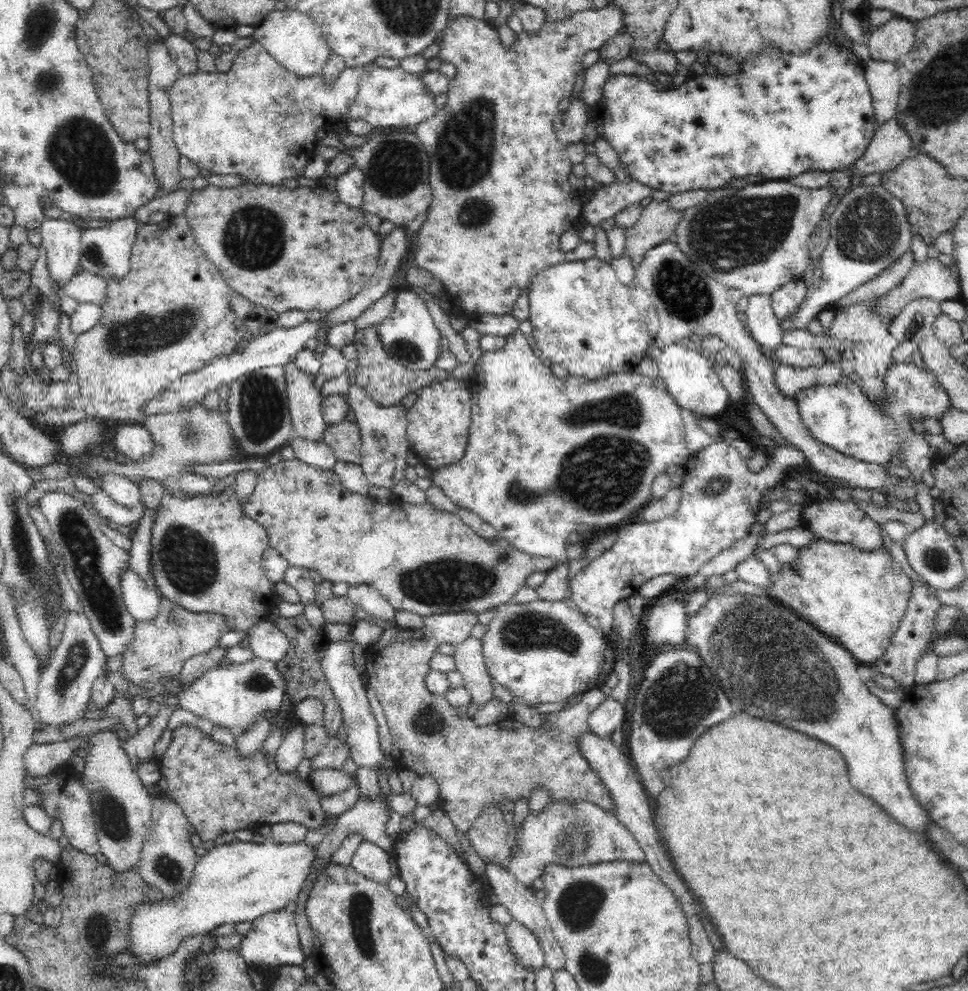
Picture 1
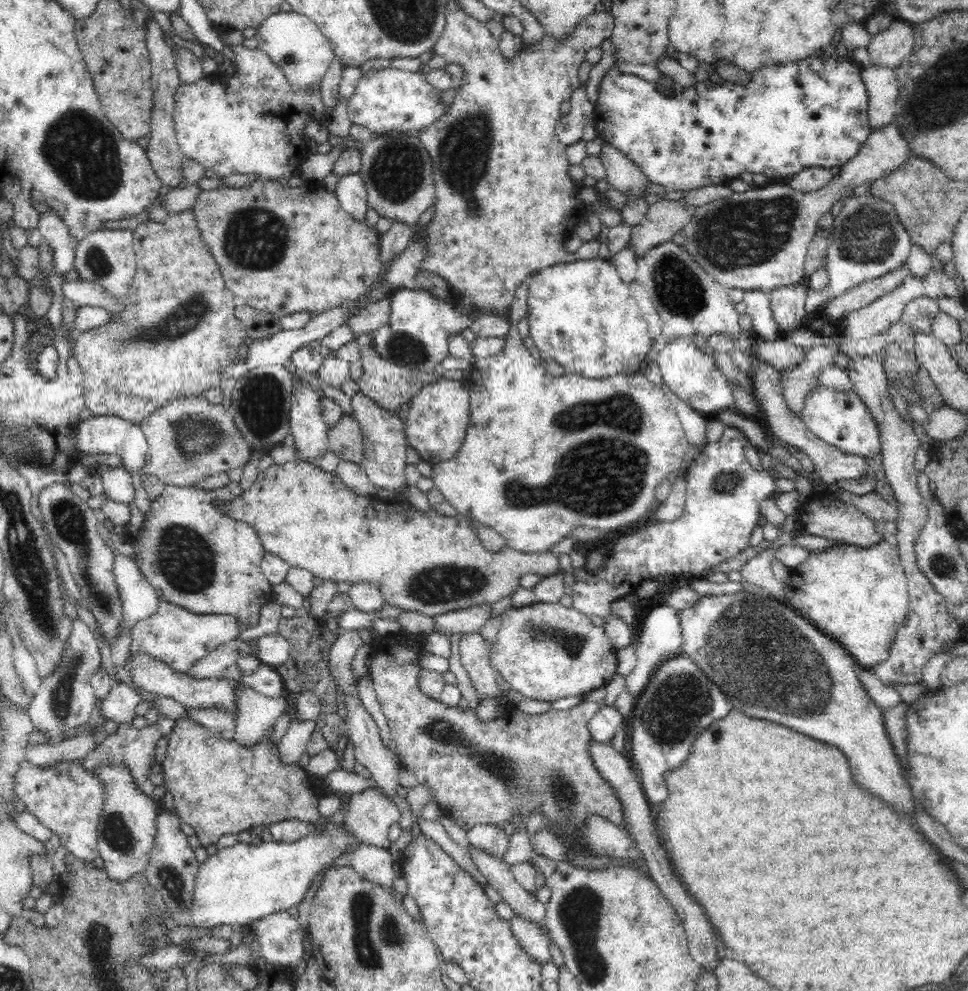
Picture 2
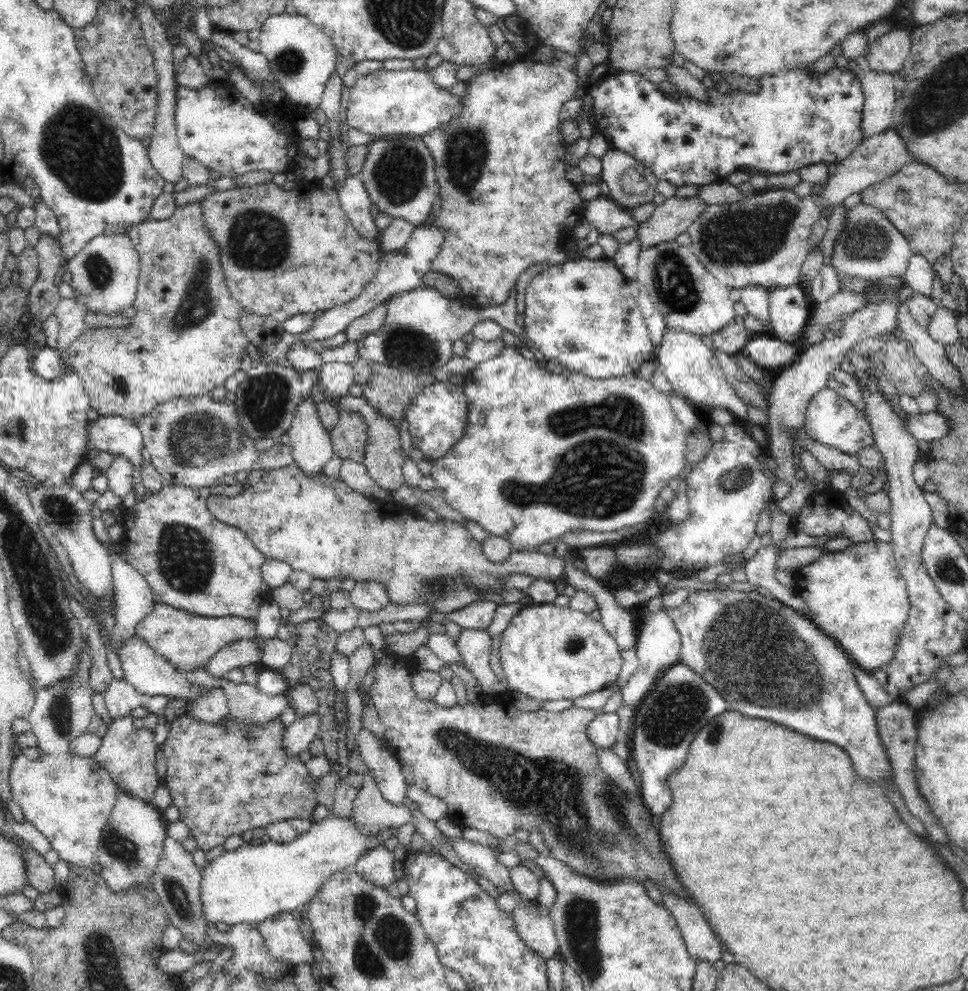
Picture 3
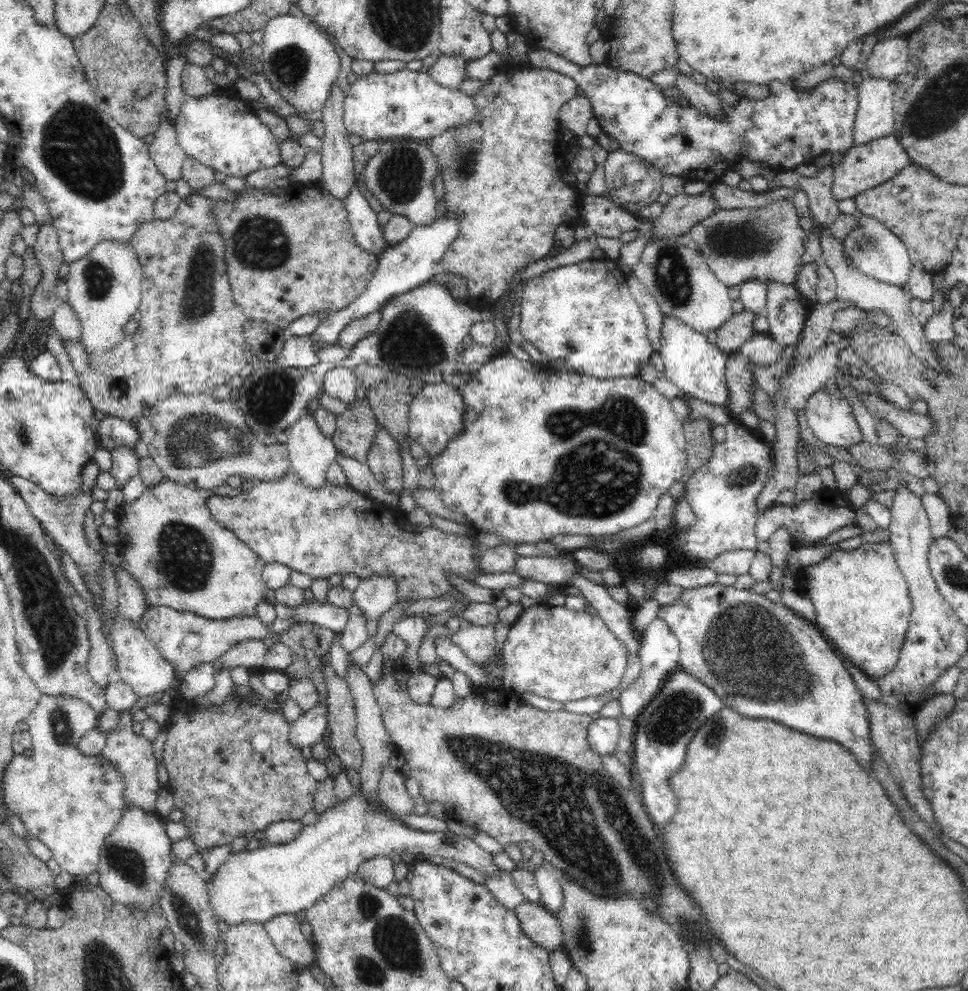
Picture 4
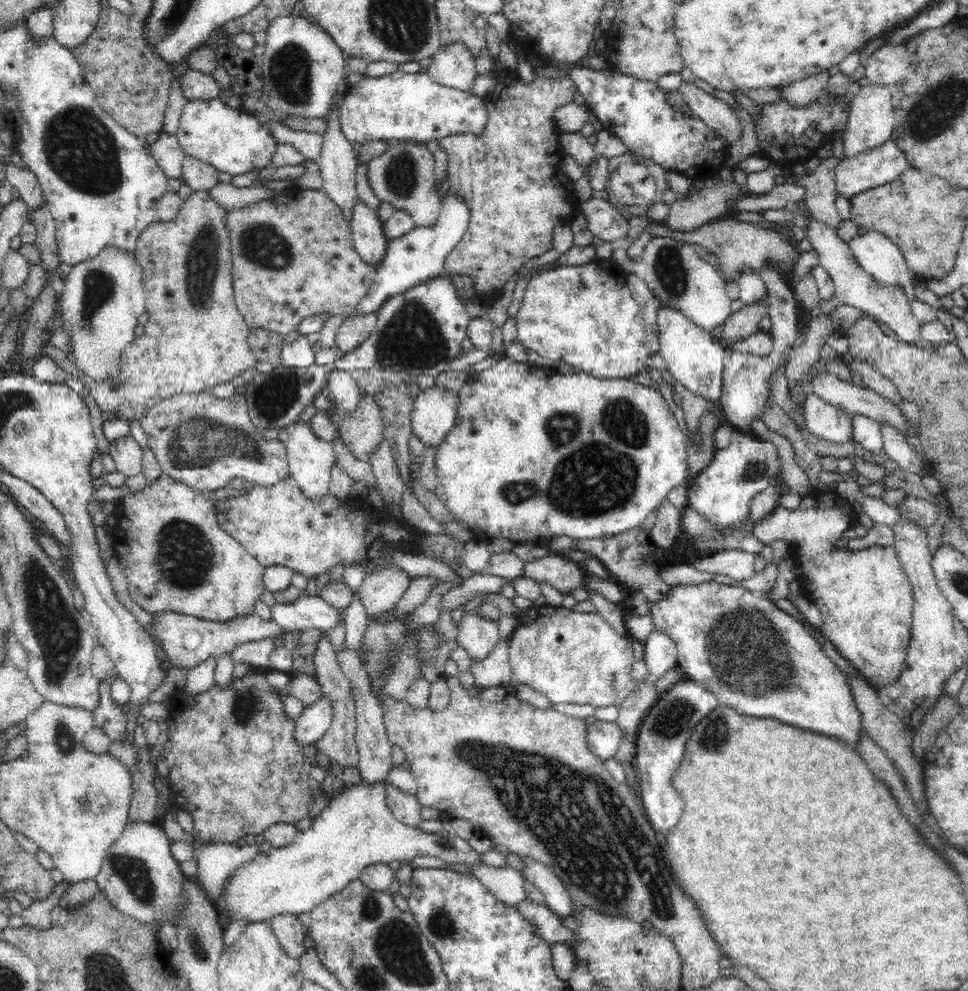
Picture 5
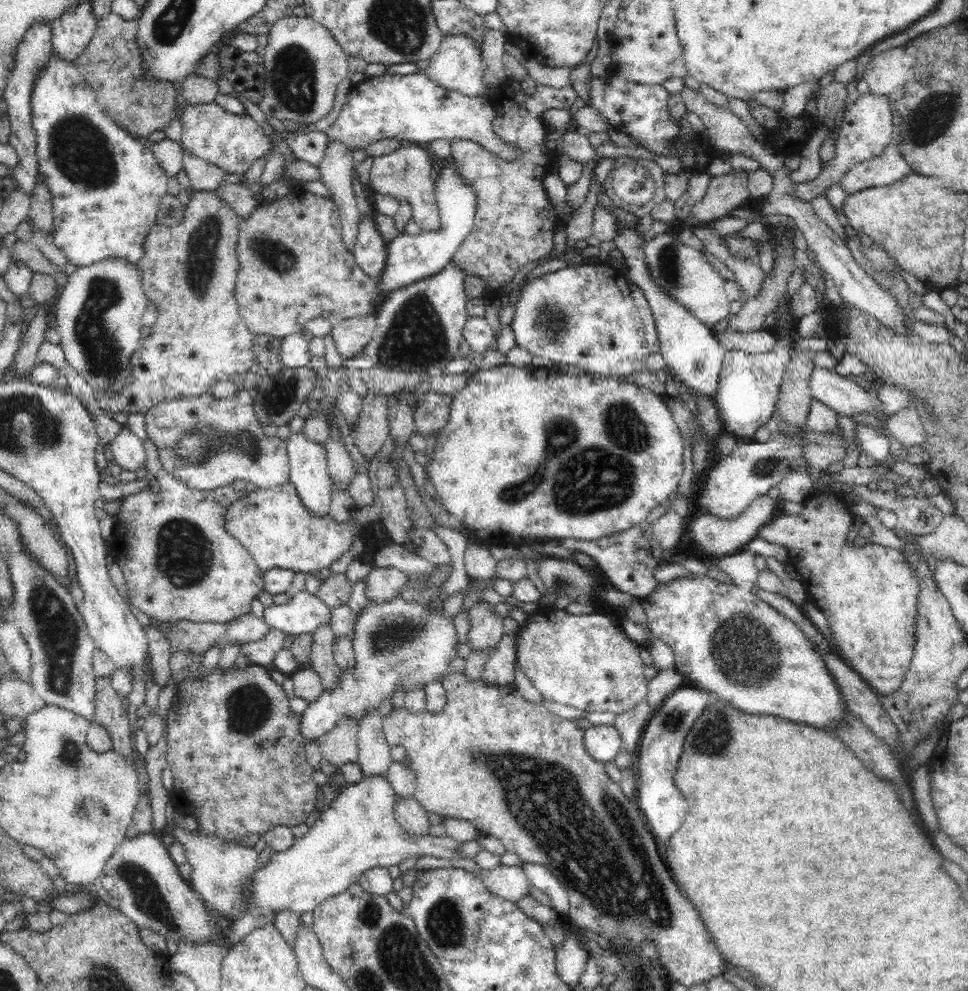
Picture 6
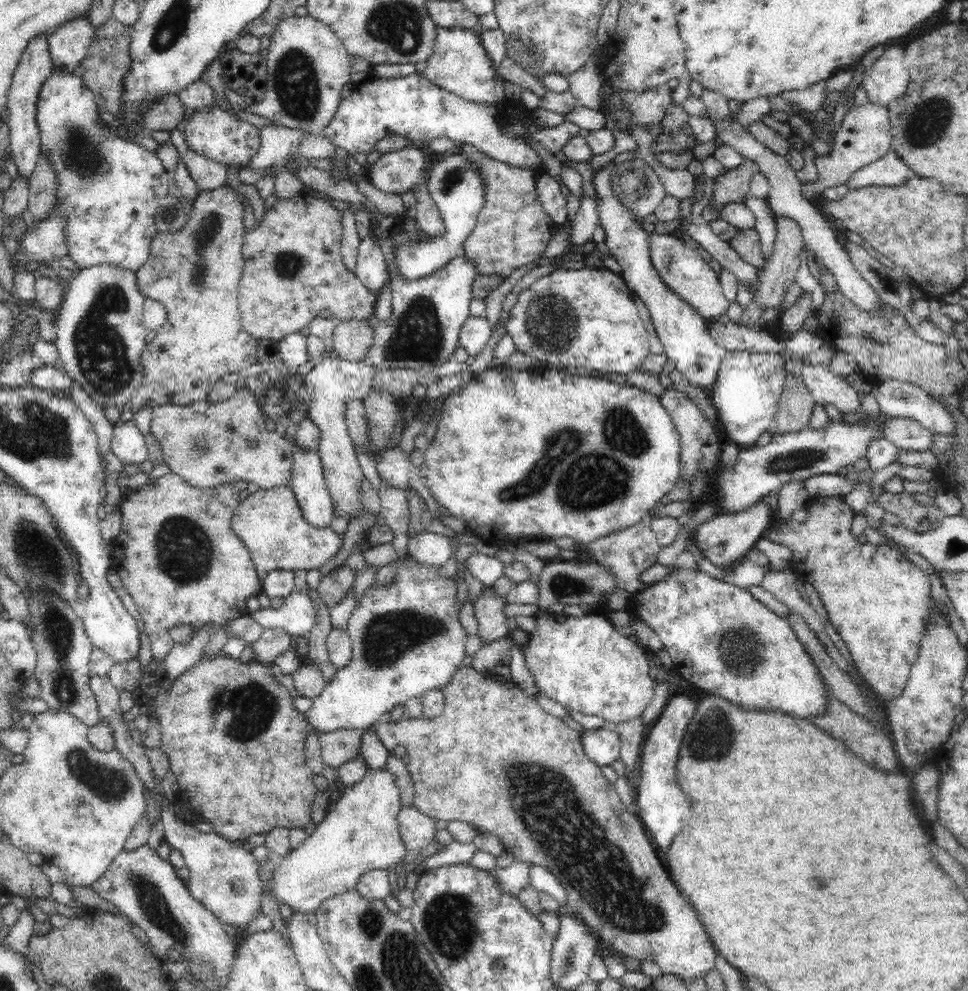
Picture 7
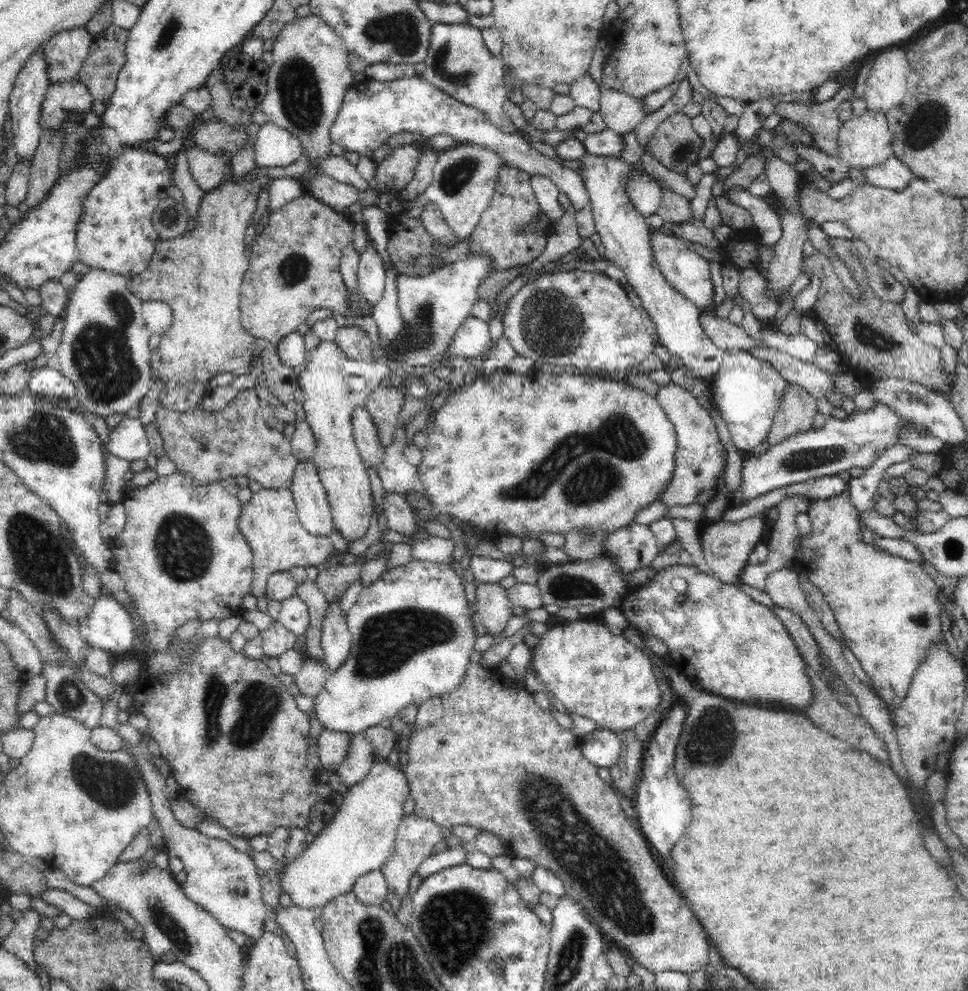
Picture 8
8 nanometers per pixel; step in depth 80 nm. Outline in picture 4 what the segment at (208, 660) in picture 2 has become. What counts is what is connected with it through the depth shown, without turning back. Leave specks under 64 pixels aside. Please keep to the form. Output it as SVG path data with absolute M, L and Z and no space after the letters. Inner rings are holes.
M263 640L242 641L227 650L220 658L213 660L213 665L215 669L220 666L229 666L231 669L236 666L265 666L269 648Z

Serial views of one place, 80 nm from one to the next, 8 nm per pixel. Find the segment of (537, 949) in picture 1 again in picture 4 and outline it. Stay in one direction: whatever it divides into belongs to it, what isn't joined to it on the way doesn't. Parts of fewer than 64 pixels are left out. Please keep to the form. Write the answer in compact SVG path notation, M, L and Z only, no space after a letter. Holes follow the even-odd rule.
M528 900L514 910L522 925L522 931L534 944L546 949L548 953L563 947L564 930L553 913L547 911L541 904Z

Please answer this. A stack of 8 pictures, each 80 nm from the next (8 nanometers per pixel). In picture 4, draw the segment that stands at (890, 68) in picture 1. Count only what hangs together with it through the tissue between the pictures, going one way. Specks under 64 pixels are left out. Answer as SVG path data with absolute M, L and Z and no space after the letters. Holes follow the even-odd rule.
M874 77L861 79L857 92L851 148L890 135L895 121L894 92L890 81Z

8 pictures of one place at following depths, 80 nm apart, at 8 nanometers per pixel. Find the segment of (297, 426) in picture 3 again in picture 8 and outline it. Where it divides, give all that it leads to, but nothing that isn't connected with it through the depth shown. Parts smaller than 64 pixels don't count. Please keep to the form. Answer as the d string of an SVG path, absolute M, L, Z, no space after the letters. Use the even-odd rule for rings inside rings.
M312 460L297 464L289 491L297 509L300 525L314 536L329 538L334 530L331 509Z

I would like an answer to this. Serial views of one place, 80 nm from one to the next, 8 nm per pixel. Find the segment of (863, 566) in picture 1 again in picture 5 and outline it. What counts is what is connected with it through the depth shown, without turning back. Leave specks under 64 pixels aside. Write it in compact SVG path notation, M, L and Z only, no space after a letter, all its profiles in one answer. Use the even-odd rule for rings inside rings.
M815 490L802 499L802 504L794 512L780 507L769 514L764 520L753 526L752 533L766 545L775 540L788 543L789 555L796 562L804 580L801 590L808 593L807 598L822 613L823 625L820 631L830 640L842 658L848 660L858 674L876 690L886 685L893 685L903 671L907 662L907 652L911 641L911 622L913 613L913 588L908 574L898 560L895 546L872 545L862 550L840 549L837 542L848 530L848 522L852 520L855 505L848 503L834 490Z

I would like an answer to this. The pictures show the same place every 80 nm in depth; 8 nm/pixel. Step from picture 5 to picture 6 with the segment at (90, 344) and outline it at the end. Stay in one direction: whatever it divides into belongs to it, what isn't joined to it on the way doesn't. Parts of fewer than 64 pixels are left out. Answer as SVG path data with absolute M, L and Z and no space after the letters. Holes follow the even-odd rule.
M104 259L87 267L78 267L60 292L54 314L56 329L60 333L59 345L66 362L76 369L94 394L119 395L132 382L131 358L143 340L140 331L148 298L142 288L140 271L126 259Z

